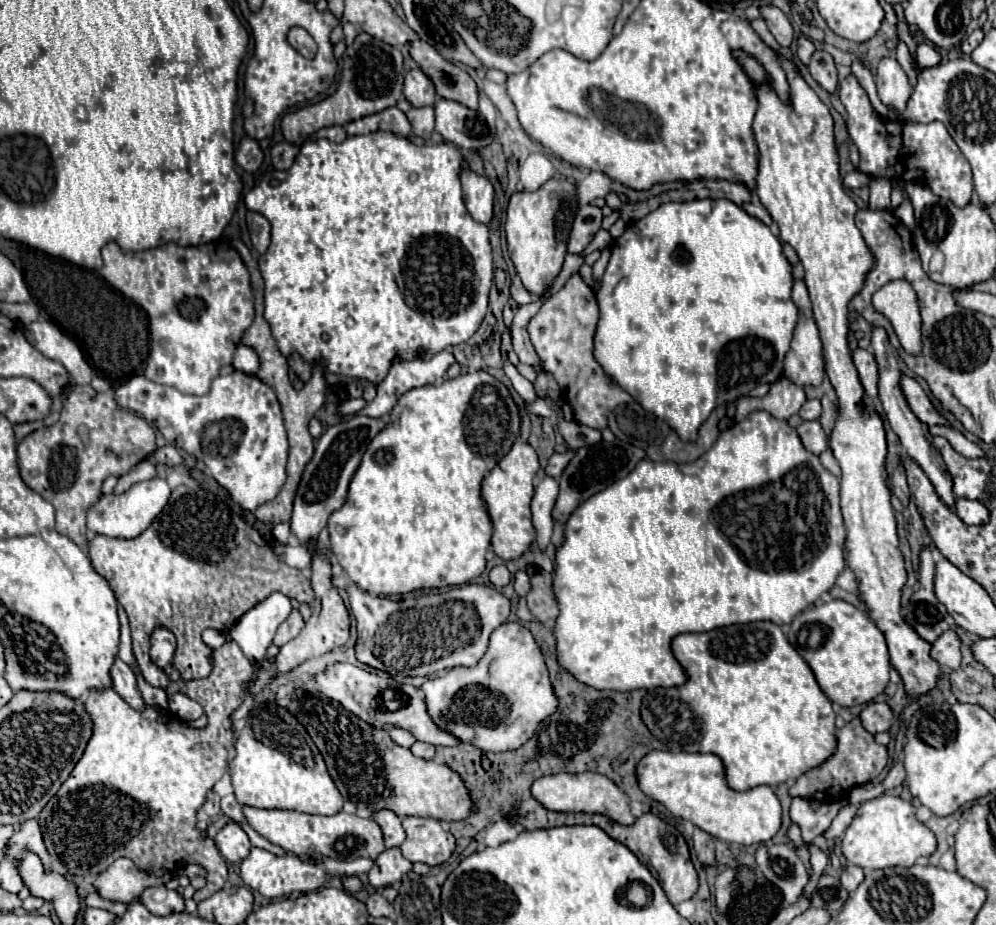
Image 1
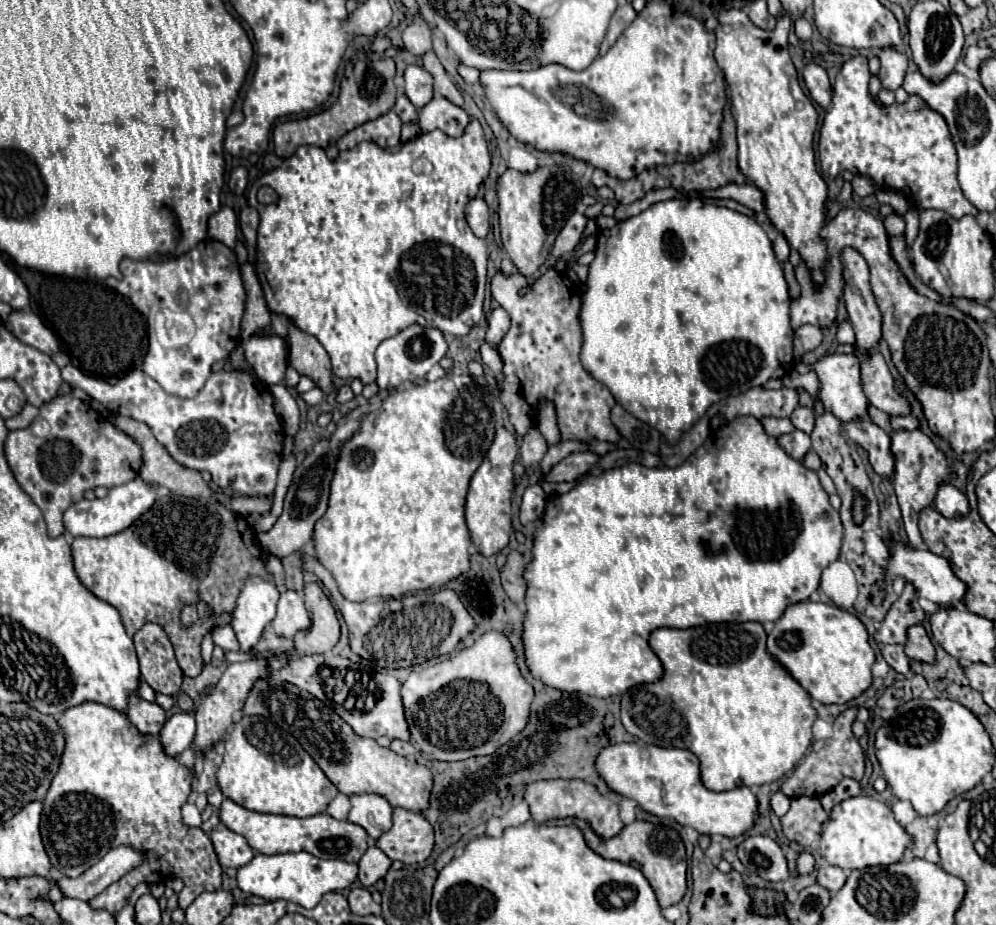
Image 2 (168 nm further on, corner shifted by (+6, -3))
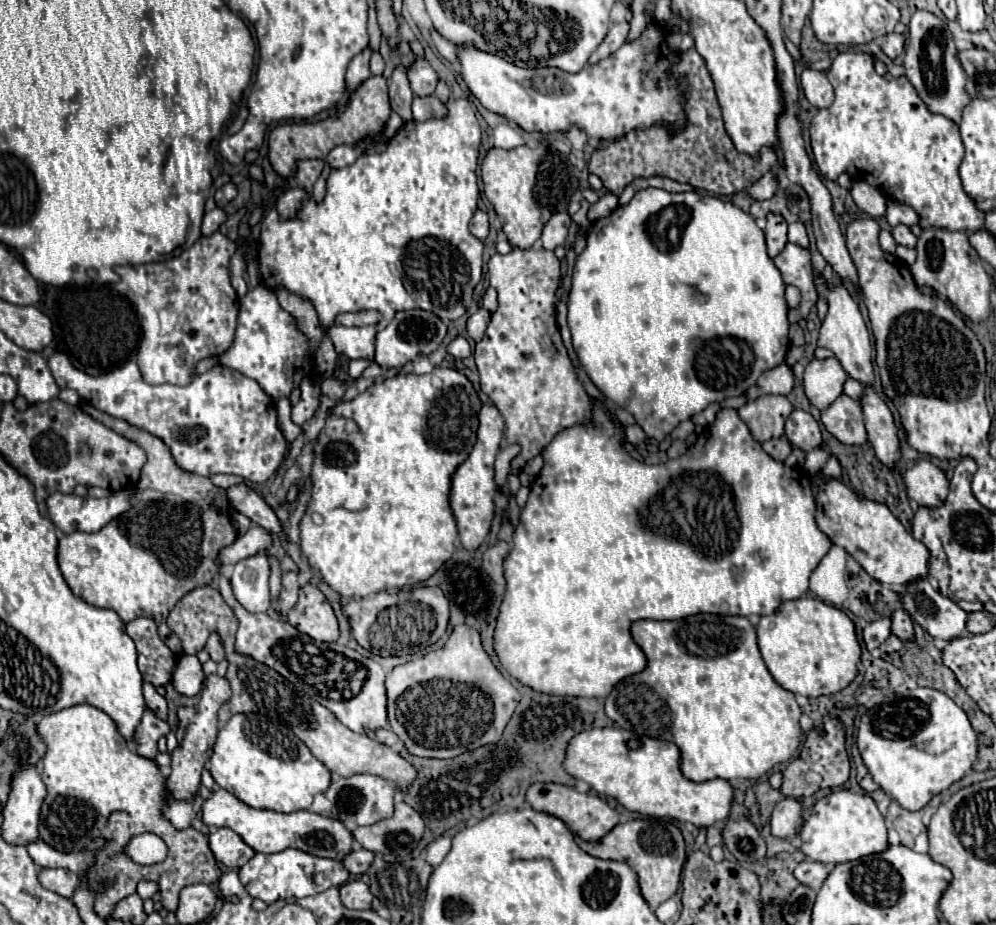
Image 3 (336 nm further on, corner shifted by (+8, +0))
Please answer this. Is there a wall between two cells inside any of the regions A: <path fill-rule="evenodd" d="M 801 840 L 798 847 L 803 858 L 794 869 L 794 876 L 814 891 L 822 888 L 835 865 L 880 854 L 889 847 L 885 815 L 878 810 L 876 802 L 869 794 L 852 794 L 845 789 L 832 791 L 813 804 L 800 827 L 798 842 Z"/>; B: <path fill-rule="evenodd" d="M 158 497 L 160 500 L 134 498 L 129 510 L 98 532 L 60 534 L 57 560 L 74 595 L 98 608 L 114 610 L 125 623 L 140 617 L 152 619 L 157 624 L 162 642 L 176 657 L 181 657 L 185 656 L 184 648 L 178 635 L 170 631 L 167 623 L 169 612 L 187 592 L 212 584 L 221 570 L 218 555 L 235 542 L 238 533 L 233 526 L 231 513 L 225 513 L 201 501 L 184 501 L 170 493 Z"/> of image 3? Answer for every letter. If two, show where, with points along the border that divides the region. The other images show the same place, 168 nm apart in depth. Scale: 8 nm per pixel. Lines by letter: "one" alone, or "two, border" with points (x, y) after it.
A: two, border (803, 858), (821, 861), (831, 868)
B: one

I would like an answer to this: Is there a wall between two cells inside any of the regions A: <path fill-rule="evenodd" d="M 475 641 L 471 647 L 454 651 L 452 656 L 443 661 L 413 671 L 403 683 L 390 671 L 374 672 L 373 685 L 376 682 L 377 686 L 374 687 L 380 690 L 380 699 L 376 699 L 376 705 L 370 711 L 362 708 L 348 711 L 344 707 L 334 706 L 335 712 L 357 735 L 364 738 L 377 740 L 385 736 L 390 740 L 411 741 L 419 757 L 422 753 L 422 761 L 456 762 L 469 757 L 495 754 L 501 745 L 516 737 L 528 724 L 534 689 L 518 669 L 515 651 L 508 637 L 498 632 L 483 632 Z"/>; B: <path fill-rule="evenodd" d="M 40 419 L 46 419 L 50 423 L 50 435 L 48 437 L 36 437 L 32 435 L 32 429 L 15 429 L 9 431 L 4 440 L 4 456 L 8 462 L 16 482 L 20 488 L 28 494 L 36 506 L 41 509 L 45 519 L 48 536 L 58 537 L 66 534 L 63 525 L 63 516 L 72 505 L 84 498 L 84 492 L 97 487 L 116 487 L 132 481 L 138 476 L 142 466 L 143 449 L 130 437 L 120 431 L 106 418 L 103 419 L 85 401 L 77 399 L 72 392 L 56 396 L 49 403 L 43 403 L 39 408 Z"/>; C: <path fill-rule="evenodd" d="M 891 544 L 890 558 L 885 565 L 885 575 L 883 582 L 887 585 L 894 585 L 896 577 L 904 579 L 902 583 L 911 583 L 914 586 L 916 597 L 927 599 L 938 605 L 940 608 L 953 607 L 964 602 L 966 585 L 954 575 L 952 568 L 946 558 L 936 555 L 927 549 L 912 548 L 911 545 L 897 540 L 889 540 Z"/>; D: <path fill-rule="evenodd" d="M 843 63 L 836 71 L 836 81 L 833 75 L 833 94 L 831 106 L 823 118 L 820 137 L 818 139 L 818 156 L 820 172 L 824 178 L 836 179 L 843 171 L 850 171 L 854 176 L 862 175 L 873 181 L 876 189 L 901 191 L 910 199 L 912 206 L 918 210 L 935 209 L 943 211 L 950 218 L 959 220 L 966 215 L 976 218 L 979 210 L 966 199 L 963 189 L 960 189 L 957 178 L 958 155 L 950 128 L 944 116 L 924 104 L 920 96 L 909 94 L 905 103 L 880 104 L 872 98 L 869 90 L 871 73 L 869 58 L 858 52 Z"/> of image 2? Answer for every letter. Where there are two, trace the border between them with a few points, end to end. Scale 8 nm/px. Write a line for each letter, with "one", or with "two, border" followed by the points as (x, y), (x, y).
A: two, border (401, 683), (399, 695), (401, 697), (407, 731), (411, 740)
B: one
C: one
D: one

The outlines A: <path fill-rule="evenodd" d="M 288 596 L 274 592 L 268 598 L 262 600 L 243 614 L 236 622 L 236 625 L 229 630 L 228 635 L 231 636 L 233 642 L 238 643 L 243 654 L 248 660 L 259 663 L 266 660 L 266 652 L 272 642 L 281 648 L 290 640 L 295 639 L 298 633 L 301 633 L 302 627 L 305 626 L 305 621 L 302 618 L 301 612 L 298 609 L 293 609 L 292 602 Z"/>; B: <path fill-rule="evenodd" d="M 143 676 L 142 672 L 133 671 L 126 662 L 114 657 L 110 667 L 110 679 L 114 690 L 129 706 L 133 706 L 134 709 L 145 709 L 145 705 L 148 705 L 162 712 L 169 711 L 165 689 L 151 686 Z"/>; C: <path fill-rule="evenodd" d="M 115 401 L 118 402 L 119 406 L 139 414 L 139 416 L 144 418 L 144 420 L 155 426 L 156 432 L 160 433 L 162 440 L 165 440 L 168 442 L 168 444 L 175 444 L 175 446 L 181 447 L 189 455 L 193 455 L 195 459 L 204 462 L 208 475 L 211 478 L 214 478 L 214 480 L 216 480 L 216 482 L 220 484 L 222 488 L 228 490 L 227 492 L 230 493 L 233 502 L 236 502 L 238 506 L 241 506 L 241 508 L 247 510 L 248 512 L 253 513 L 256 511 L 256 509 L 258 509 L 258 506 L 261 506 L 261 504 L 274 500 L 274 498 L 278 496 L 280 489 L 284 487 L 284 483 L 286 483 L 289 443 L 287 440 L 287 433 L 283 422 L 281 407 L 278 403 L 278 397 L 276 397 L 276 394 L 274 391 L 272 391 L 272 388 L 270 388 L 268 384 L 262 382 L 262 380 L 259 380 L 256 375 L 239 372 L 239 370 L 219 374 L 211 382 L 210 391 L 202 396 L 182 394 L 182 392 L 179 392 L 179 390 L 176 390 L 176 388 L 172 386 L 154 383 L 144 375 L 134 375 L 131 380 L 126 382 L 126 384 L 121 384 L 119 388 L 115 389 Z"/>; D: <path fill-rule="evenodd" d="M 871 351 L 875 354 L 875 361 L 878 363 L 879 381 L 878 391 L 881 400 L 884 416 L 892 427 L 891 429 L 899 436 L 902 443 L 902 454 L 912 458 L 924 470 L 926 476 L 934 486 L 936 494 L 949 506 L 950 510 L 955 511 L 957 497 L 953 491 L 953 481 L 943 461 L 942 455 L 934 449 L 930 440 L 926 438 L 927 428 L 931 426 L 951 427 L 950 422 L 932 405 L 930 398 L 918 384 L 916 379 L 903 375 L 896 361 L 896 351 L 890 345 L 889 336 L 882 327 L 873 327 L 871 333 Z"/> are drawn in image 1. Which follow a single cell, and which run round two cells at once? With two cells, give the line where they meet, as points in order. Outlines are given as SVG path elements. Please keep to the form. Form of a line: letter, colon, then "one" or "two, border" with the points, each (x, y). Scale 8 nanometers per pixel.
A: two, border (293, 609), (277, 628), (273, 635), (273, 641)
B: two, border (135, 672), (133, 674), (135, 676), (135, 684), (145, 704)
C: one
D: two, border (903, 375), (899, 379), (901, 391), (907, 401), (907, 405), (926, 429)

